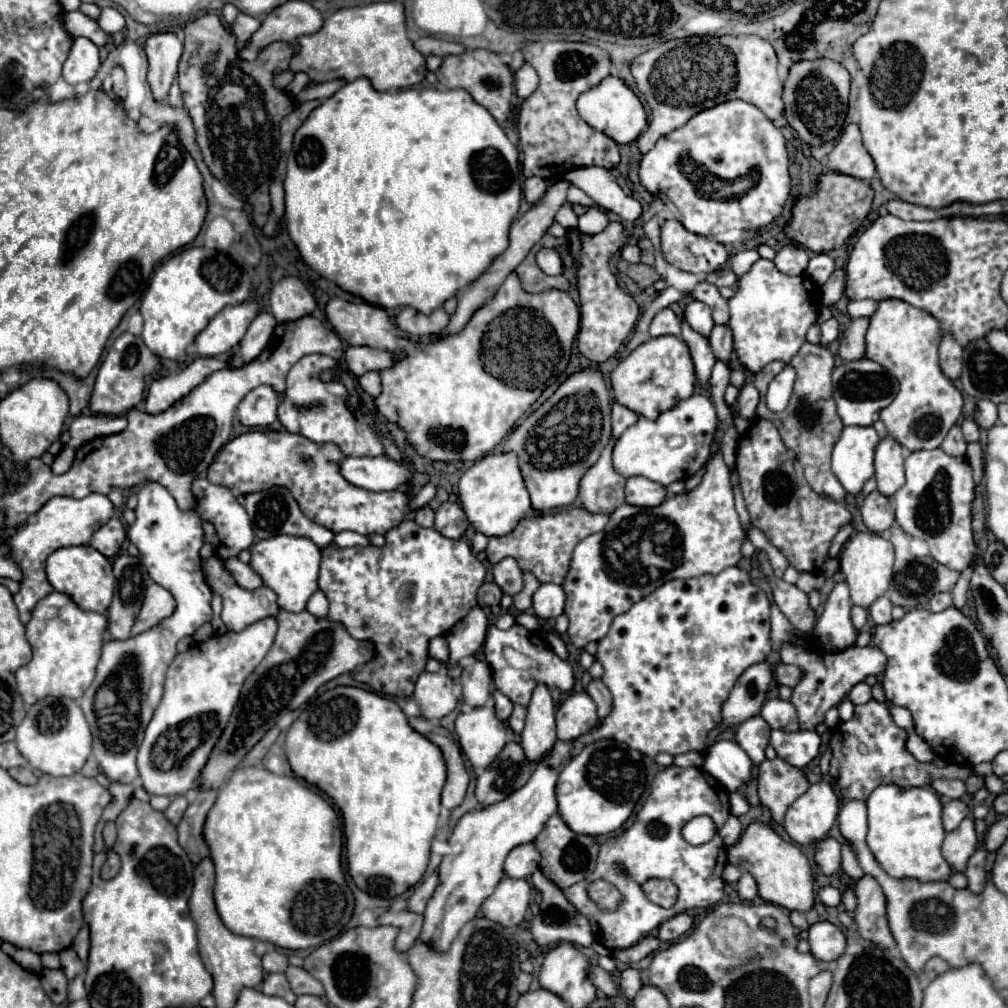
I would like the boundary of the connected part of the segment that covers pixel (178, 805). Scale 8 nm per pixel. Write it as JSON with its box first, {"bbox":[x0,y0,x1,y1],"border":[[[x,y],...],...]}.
{"bbox":[165,797,187,825],"border":[[[177,797],[171,805],[169,805],[169,809],[165,811],[165,817],[173,823],[173,825],[177,825],[179,821],[181,821],[181,817],[183,817],[183,813],[185,813],[185,809],[187,809],[187,799],[185,797]]]}

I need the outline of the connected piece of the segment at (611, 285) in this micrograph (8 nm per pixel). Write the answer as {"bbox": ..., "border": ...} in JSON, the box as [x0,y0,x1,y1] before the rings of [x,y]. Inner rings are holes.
{"bbox":[567,223,639,363],"border":[[[609,223],[605,231],[593,237],[587,237],[587,235],[575,237],[573,233],[567,233],[567,237],[571,241],[569,245],[571,251],[577,251],[581,257],[579,259],[581,267],[577,273],[577,289],[581,295],[581,327],[577,335],[577,345],[579,345],[579,351],[589,361],[595,361],[595,363],[607,361],[619,349],[625,337],[631,333],[639,317],[637,303],[629,293],[619,289],[617,279],[609,267],[609,257],[621,251],[621,247],[627,243],[627,235],[621,223]]]}

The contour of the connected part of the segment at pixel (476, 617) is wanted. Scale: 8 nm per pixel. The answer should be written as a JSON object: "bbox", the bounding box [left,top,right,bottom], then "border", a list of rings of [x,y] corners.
{"bbox":[447,607,487,663],"border":[[[473,607],[453,631],[449,631],[447,641],[449,641],[449,663],[457,663],[467,655],[475,655],[479,647],[485,641],[485,631],[487,631],[487,617],[481,607]]]}

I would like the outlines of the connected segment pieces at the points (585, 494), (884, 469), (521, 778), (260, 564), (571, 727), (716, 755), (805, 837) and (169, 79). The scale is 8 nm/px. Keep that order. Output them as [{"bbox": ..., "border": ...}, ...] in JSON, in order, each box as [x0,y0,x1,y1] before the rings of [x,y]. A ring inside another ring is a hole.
[{"bbox":[579,441,625,515],"border":[[[611,441],[601,453],[599,461],[589,467],[579,483],[579,503],[589,513],[611,515],[623,503],[625,477],[613,471],[611,451],[615,441]]]},{"bbox":[875,437,905,497],"border":[[[887,437],[877,445],[875,479],[877,479],[877,491],[885,497],[891,497],[905,483],[903,447],[893,437]]]},{"bbox":[475,741,533,807],"border":[[[509,741],[495,763],[477,777],[475,797],[479,801],[479,807],[489,807],[503,801],[505,797],[521,789],[529,781],[531,773],[533,765],[525,759],[521,745]]]},{"bbox":[249,535,321,613],"border":[[[275,535],[271,539],[259,541],[257,545],[253,543],[249,551],[251,551],[249,565],[263,579],[263,585],[267,585],[277,593],[279,607],[291,613],[303,611],[309,597],[317,591],[317,577],[319,577],[319,563],[321,563],[319,547],[305,537]]]},{"bbox":[557,691,597,741],"border":[[[581,691],[569,695],[557,711],[557,739],[573,741],[597,725],[597,705]]]},{"bbox":[703,741,753,791],"border":[[[717,741],[705,751],[703,769],[729,791],[737,791],[751,779],[753,763],[735,741]]]},{"bbox":[785,781,839,845],"border":[[[829,781],[813,783],[785,815],[785,831],[797,845],[825,839],[839,813],[839,795]]]},{"bbox":[145,33,183,103],"border":[[[157,33],[147,37],[145,53],[149,61],[147,81],[157,103],[165,101],[169,87],[177,77],[177,63],[183,51],[183,41],[173,33]]]}]

